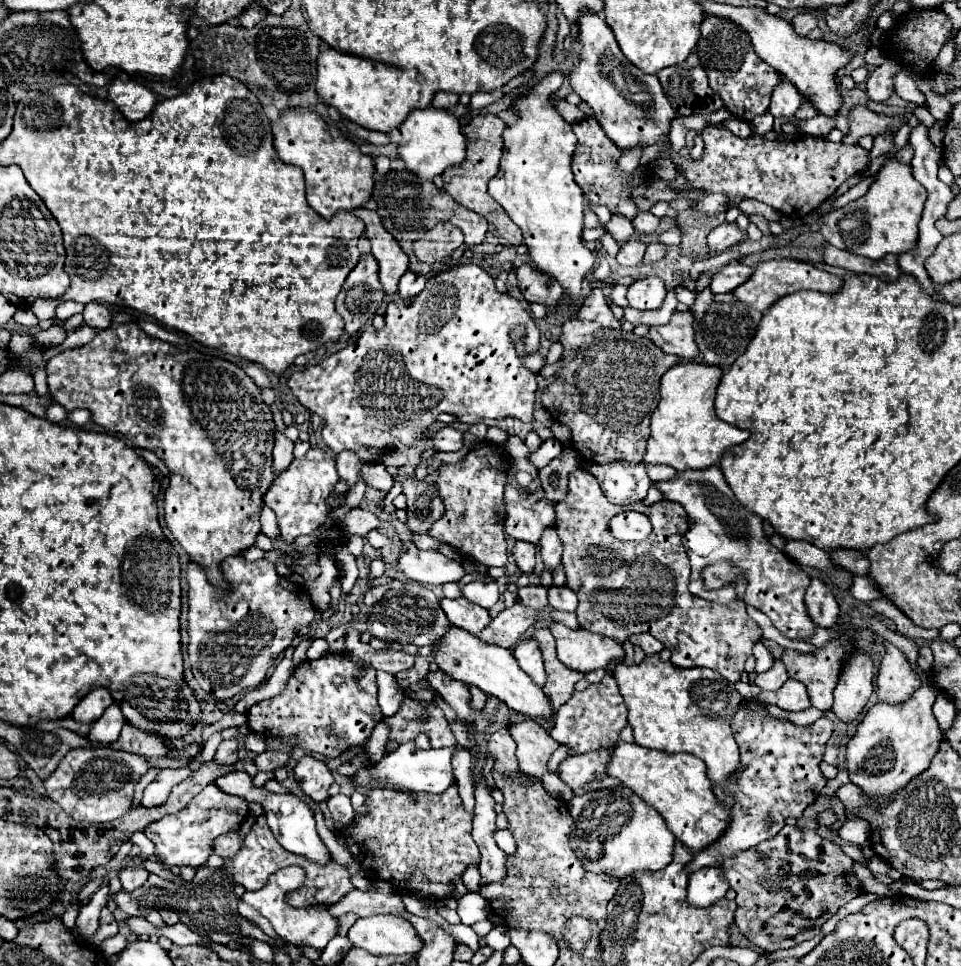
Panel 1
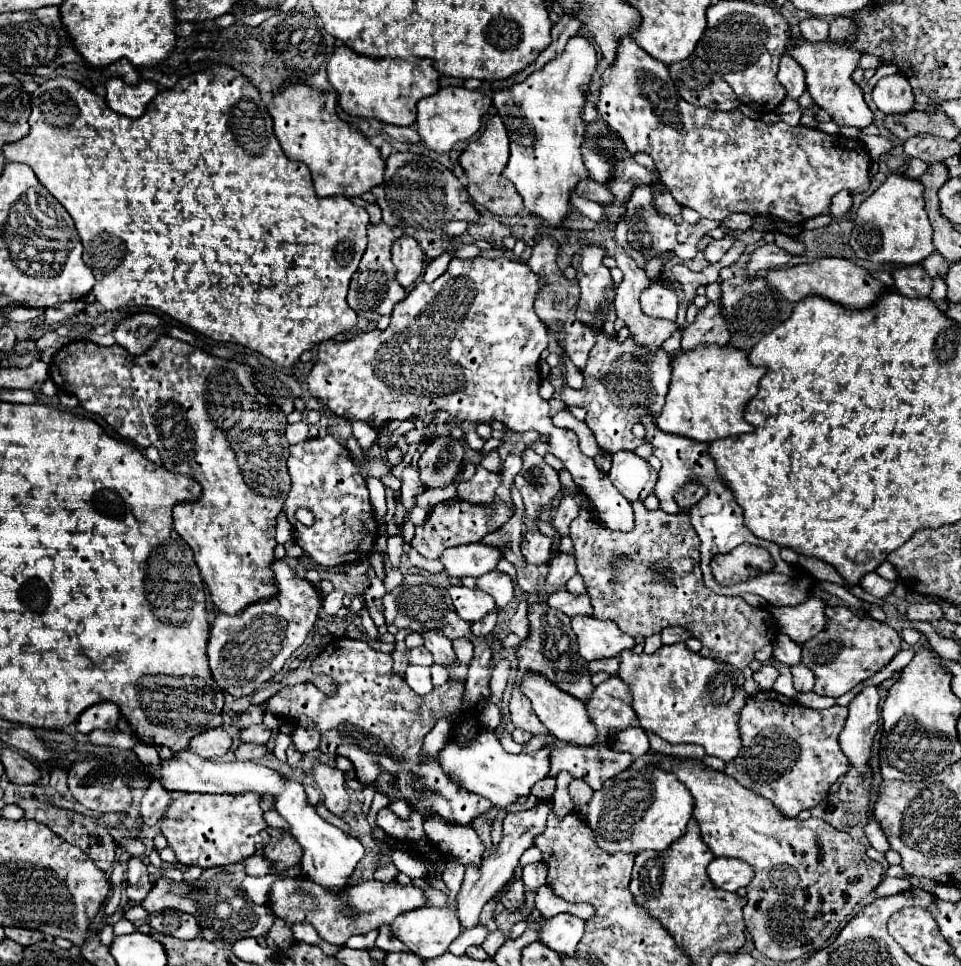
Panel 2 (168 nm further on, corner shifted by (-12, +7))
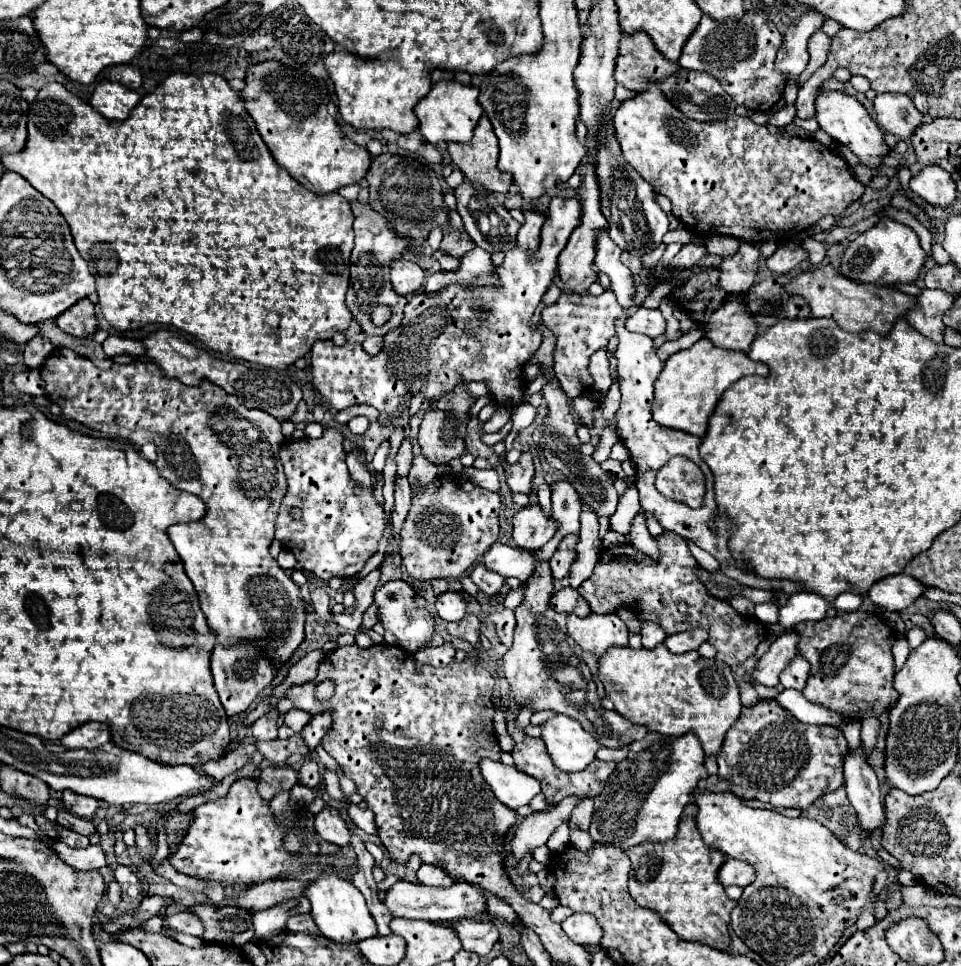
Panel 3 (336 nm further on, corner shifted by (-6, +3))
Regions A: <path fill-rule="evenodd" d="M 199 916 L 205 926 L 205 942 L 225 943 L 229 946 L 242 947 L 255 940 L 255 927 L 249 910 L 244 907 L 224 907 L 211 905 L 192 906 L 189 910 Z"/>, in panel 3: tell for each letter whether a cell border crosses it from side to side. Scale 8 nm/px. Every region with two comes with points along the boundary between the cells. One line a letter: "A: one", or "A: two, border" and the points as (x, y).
A: one

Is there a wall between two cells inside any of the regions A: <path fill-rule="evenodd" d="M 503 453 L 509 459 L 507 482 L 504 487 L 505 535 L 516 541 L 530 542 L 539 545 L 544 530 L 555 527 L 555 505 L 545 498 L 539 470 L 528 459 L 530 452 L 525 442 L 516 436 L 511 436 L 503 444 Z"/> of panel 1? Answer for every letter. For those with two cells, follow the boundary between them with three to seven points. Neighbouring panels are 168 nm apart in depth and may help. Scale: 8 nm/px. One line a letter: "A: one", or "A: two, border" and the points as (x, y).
A: one

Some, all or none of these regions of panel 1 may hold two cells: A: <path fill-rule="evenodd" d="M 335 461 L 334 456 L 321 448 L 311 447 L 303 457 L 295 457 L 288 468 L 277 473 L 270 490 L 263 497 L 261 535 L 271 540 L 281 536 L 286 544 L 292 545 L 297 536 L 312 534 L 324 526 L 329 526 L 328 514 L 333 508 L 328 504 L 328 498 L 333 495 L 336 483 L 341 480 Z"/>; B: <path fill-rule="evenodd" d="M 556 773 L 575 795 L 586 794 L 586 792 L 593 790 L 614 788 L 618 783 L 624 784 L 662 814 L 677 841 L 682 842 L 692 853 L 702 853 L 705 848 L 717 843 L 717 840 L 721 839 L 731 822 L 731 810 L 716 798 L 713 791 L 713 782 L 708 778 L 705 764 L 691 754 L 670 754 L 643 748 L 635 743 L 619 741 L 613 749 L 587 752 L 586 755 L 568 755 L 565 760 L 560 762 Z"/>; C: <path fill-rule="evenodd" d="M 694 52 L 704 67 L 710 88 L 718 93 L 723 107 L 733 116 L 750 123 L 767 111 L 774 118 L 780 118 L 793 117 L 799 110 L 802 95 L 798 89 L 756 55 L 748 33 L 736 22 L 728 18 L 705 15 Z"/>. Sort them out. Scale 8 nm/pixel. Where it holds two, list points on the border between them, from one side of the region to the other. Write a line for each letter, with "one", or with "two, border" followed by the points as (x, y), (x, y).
A: two, border (264, 508), (268, 507), (274, 513), (281, 535)
B: two, border (611, 749), (606, 771), (620, 782)
C: two, border (783, 77), (770, 93), (769, 110)

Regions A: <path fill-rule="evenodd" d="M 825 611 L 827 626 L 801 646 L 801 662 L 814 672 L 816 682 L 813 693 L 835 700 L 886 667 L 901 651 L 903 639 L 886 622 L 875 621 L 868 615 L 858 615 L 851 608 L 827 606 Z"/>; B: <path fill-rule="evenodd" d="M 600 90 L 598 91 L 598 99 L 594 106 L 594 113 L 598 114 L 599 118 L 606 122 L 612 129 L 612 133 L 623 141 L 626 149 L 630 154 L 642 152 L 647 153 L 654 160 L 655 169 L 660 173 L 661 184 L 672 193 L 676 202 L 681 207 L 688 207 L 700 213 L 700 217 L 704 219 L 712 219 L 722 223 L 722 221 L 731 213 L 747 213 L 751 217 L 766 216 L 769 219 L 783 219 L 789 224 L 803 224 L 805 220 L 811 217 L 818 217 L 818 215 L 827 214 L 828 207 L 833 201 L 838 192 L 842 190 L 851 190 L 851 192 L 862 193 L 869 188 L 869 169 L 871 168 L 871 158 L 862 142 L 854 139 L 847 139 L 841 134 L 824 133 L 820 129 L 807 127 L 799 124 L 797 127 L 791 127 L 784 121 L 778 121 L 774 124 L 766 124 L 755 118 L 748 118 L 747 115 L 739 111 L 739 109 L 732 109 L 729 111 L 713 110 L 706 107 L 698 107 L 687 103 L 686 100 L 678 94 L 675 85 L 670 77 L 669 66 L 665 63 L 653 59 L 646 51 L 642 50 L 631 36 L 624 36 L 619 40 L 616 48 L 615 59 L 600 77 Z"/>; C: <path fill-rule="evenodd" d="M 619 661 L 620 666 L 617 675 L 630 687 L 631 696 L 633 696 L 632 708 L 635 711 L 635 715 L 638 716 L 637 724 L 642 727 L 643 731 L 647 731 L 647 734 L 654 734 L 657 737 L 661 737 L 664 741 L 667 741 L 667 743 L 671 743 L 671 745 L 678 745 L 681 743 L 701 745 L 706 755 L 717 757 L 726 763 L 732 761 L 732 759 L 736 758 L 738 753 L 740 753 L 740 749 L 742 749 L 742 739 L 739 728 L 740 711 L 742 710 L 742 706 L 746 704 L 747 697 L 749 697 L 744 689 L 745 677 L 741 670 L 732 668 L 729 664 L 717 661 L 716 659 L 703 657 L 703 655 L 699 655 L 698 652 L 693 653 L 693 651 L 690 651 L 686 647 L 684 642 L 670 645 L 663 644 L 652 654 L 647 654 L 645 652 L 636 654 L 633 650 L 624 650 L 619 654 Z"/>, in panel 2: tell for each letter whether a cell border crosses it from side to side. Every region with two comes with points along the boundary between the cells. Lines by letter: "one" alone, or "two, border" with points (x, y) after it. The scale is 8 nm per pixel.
A: one
B: one
C: one

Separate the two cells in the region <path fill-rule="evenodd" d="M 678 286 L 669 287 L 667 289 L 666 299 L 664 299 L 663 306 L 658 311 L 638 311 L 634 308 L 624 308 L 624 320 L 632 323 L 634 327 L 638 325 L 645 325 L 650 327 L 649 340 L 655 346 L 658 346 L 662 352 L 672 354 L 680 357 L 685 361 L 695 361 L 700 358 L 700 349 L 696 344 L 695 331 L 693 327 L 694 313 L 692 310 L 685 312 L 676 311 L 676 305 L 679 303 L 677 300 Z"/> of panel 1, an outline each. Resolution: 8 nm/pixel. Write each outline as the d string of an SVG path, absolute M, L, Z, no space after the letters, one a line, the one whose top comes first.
M678 286L669 287L667 289L666 299L664 299L663 306L658 311L638 311L634 308L624 308L624 320L632 323L634 327L638 325L645 325L647 327L657 327L670 323L676 305Z
M691 309L674 311L670 323L650 327L649 340L662 352L676 355L684 362L698 360L700 349L696 344L693 322L694 313Z

